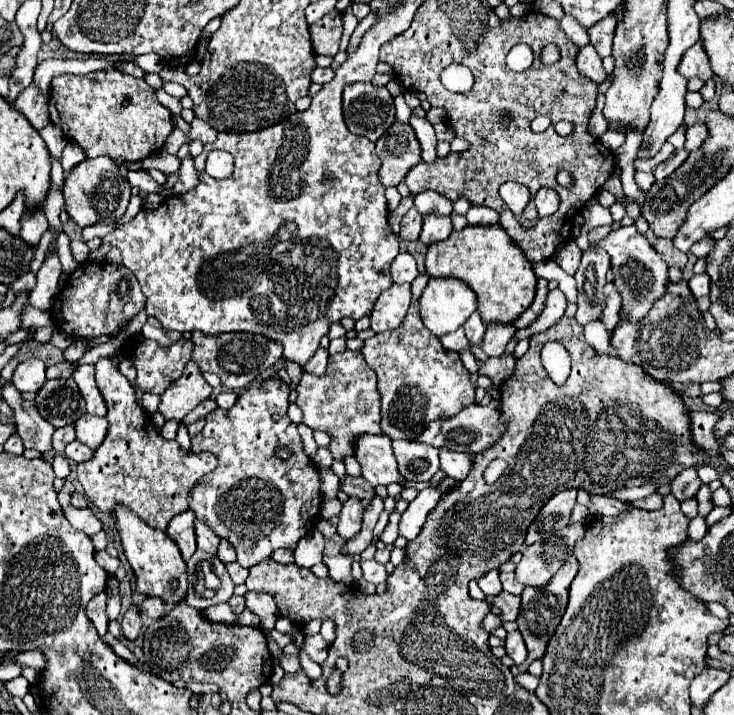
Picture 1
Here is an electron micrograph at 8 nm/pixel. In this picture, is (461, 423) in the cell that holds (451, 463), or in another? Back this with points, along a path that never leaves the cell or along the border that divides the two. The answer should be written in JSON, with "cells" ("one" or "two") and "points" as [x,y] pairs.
{"cells":"two","points":[[439,449],[447,448],[448,450],[453,450],[454,452],[468,453],[472,456]]}

